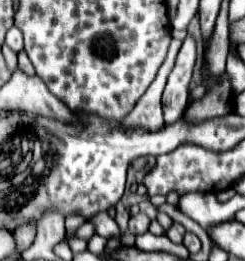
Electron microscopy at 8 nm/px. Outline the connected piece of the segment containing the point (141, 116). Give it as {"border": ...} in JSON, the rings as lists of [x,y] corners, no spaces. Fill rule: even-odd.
{"border":[[[173,38],[167,58],[161,64],[155,80],[151,82],[151,86],[147,88],[147,92],[137,100],[135,108],[119,122],[121,126],[127,128],[141,128],[141,130],[159,130],[163,126],[163,110],[161,110],[161,94],[167,82],[167,76],[175,64],[177,52],[181,48],[181,38]]]}

